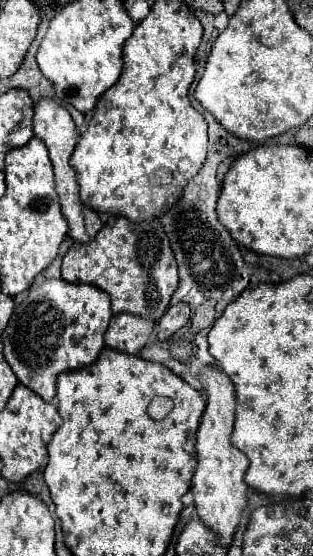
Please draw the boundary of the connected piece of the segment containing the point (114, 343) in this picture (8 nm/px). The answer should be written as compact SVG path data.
M118 314L110 320L110 326L104 334L106 348L138 354L154 332L154 322L134 316L134 314Z

